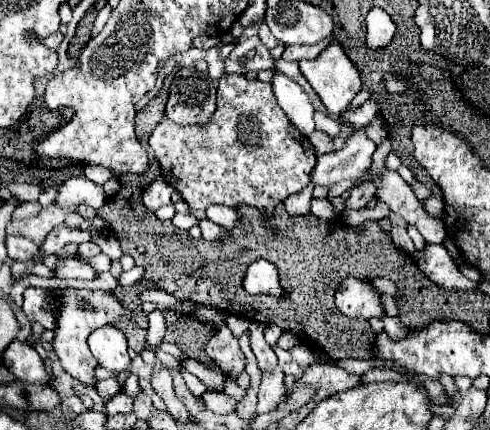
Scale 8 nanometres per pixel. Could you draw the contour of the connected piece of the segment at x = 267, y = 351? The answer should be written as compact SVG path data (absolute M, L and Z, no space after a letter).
M258 323L250 325L250 347L258 359L258 367L260 369L272 369L278 365L278 359L276 359L274 349L266 343L262 331L264 331L264 325L258 325Z

